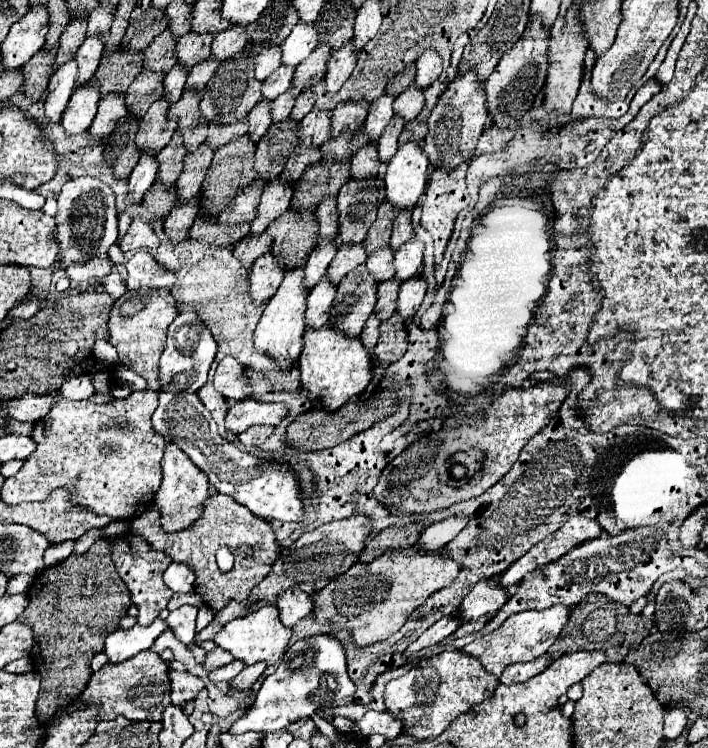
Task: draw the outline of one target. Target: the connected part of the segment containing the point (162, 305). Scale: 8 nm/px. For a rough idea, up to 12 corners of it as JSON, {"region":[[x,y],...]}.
{"region":[[166,287],[116,299],[110,343],[158,391],[158,361],[178,315]]}

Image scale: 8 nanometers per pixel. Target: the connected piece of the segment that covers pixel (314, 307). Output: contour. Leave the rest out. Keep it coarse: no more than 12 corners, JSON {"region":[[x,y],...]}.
{"region":[[324,275],[308,295],[306,327],[322,327],[336,299]]}

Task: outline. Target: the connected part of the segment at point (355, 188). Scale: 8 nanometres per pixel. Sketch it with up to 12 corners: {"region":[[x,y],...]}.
{"region":[[350,179],[338,193],[342,243],[364,241],[384,181]]}

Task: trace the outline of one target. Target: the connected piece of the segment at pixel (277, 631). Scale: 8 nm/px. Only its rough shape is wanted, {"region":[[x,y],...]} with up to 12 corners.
{"region":[[276,605],[226,623],[214,643],[246,667],[278,669],[292,629]]}

